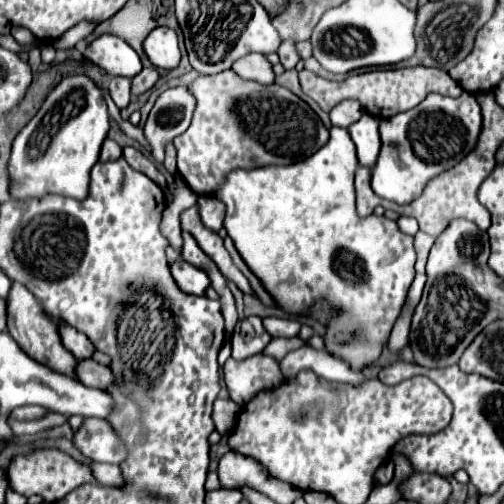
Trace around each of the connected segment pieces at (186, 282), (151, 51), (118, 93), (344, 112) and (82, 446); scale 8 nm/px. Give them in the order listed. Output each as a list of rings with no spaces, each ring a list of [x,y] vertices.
[[[178,259],[170,265],[170,273],[174,277],[174,281],[178,283],[178,287],[184,293],[192,293],[192,295],[204,295],[206,287],[210,285],[208,275],[204,271],[200,271],[198,267],[192,267],[190,263],[186,263],[184,259]]]
[[[156,27],[142,43],[148,61],[156,69],[174,69],[180,63],[178,37],[168,27]]]
[[[112,77],[110,81],[110,97],[118,109],[124,109],[130,103],[130,81],[124,77]]]
[[[346,99],[344,103],[338,103],[332,111],[330,111],[330,121],[332,125],[338,125],[338,127],[348,127],[352,125],[352,121],[358,121],[362,117],[362,105],[358,101],[350,101]]]
[[[86,417],[82,427],[74,433],[74,447],[92,461],[104,463],[122,463],[126,455],[126,447],[116,431],[104,419]]]

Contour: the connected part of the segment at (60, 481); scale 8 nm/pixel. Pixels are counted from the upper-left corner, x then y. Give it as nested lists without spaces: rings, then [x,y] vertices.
[[[36,449],[36,451],[12,457],[8,465],[8,477],[14,491],[18,491],[24,497],[40,495],[46,503],[60,501],[64,495],[68,495],[72,489],[80,487],[82,483],[96,483],[88,467],[74,461],[68,453],[60,449]]]

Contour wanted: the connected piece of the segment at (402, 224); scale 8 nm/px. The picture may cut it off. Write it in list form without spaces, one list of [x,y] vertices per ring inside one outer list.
[[[398,217],[396,223],[398,223],[398,227],[400,227],[402,233],[416,235],[416,231],[418,231],[418,223],[416,223],[416,219],[412,219],[412,217]]]

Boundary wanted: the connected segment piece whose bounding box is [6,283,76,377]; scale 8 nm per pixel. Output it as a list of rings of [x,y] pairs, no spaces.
[[[12,283],[12,289],[6,299],[6,315],[8,315],[8,333],[32,359],[48,365],[50,369],[58,373],[74,377],[72,367],[76,367],[76,357],[64,349],[64,345],[60,343],[60,333],[58,333],[56,323],[44,313],[38,299],[24,285]]]

